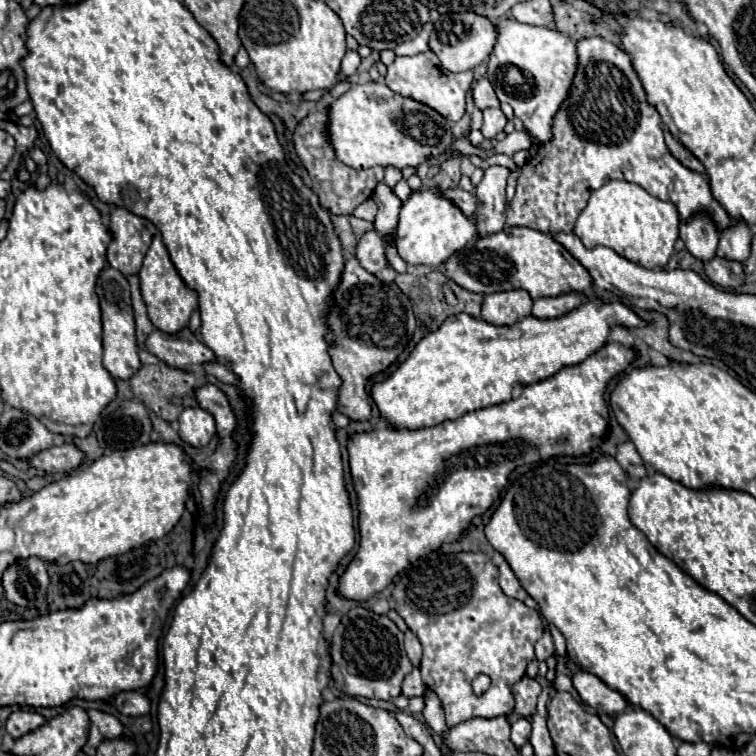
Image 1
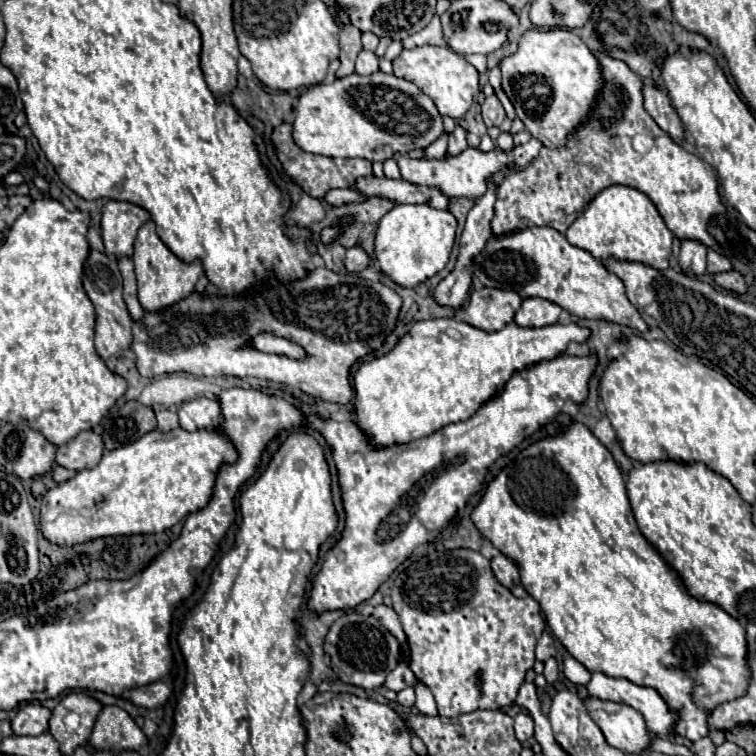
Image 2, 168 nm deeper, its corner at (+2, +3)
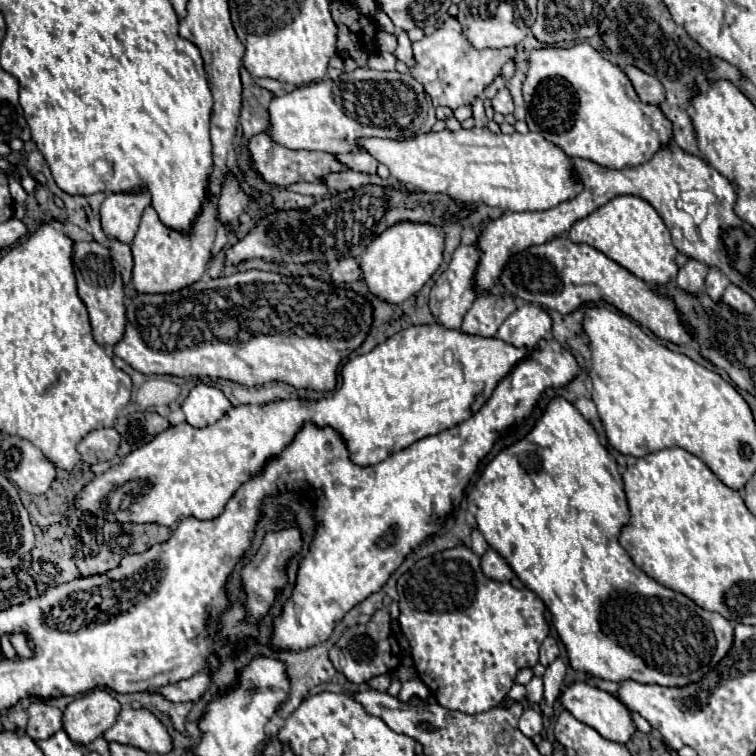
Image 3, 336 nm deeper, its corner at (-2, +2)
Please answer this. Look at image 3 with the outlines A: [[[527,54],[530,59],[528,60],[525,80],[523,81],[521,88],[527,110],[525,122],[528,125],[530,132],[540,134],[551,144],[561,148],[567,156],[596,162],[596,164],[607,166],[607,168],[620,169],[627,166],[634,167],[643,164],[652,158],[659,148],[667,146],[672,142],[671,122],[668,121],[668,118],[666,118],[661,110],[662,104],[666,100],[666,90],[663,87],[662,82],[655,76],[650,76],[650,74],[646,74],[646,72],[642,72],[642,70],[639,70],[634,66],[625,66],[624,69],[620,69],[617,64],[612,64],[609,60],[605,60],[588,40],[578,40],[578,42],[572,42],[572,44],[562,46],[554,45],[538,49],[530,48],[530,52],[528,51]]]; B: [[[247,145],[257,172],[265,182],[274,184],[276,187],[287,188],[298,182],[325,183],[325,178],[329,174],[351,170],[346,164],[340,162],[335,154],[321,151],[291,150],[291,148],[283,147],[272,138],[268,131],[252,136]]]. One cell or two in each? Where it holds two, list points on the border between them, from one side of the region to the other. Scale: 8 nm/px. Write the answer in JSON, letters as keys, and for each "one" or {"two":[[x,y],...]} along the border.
{"A":{"two":[[623,69],[622,71],[628,78],[635,93],[645,103],[660,107]]},"B":"one"}

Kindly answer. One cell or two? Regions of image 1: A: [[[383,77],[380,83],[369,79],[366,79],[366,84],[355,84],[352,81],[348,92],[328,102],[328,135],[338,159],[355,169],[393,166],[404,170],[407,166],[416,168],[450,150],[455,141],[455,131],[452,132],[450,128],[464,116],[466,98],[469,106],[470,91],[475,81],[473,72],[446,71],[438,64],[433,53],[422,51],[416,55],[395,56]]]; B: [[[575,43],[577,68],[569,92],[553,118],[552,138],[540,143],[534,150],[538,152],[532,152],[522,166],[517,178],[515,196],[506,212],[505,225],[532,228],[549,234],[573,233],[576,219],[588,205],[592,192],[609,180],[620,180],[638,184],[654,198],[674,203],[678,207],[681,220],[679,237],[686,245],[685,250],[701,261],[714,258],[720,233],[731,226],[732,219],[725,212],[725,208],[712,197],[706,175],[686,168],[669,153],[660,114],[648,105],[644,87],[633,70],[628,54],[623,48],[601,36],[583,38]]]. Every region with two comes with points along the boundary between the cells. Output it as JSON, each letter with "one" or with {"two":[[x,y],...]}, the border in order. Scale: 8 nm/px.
{"A":{"two":[[382,82],[400,96],[410,97],[415,101],[420,101],[432,107],[452,125]]},"B":{"two":[[681,221],[694,211],[707,210],[721,230]]}}

